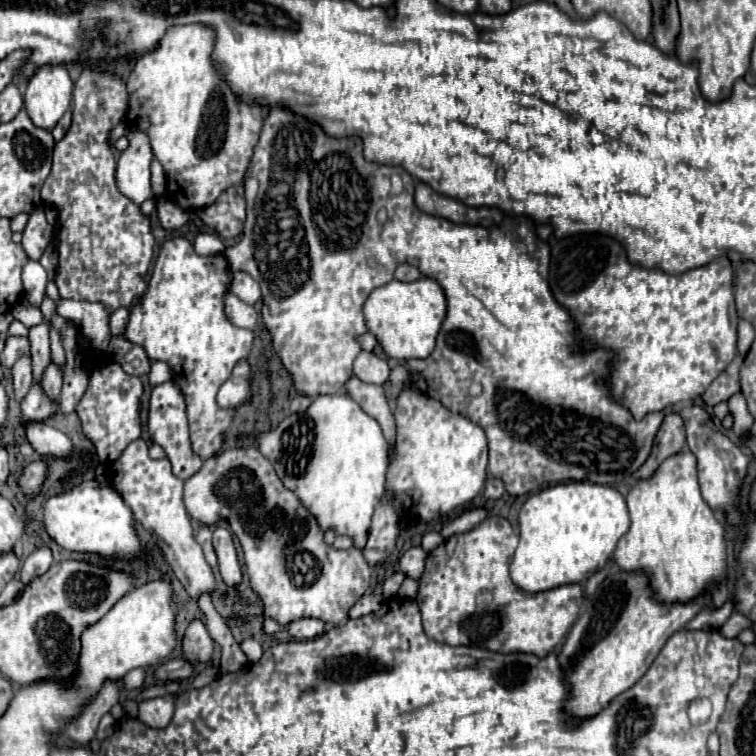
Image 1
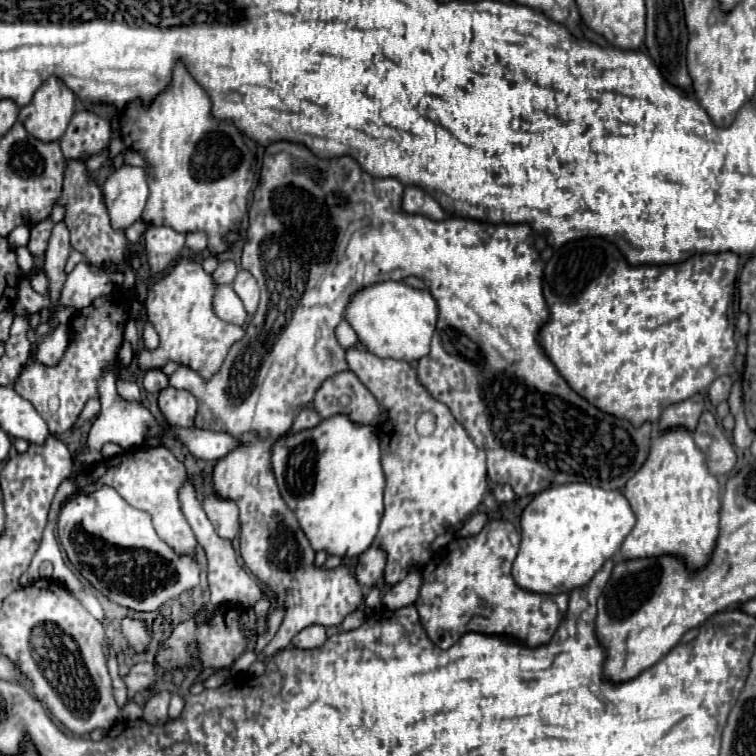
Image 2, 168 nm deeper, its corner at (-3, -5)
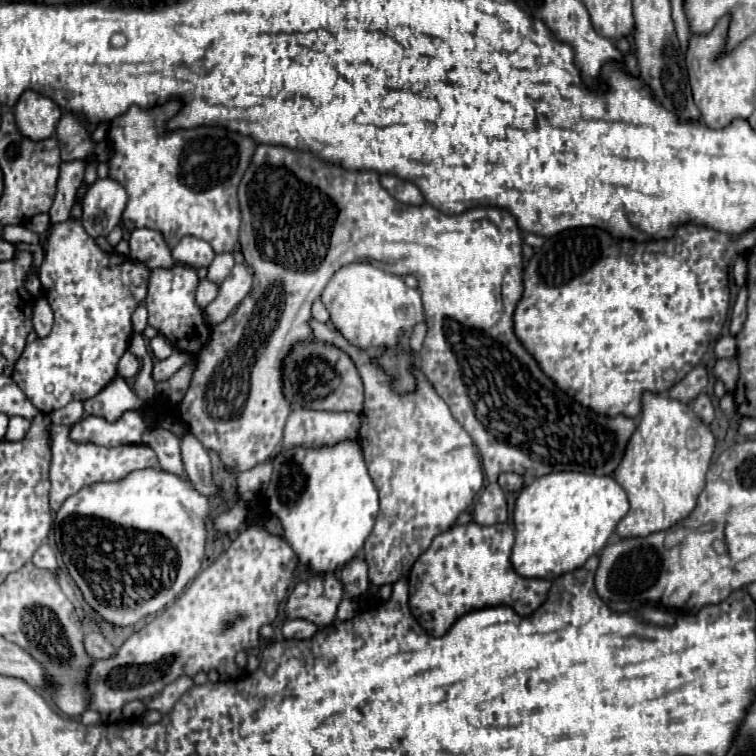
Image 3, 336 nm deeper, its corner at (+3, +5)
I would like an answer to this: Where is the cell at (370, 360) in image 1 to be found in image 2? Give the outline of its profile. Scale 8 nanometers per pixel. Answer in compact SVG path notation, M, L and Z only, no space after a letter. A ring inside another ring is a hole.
M359 347L347 349L347 363L349 363L349 369L359 377L359 381L377 397L379 405L389 409L389 419L381 425L381 435L379 435L381 455L383 455L381 465L383 465L387 485L385 485L385 513L383 513L375 541L387 553L385 581L389 585L395 585L405 579L409 563L425 565L429 561L429 557L431 557L429 545L439 535L439 525L455 525L477 509L477 505L481 503L481 499L487 491L485 453L479 447L475 447L473 439L467 435L465 427L455 421L449 407L443 405L441 401L433 399L419 385L417 373L409 363L397 361L397 359L381 359L365 349L359 349ZM423 413L433 413L437 417L435 431L427 437L421 437L415 431L415 423L417 423L419 415L423 415Z

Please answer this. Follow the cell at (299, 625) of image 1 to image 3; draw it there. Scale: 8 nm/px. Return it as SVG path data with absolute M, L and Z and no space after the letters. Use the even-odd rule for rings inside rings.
M287 619L283 625L285 639L311 639L315 631L317 631L317 625L305 619Z

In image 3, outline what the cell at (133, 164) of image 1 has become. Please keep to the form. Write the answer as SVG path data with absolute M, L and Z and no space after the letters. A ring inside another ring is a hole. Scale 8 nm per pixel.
M97 179L83 197L81 223L91 237L109 235L127 205L125 189L113 179Z

